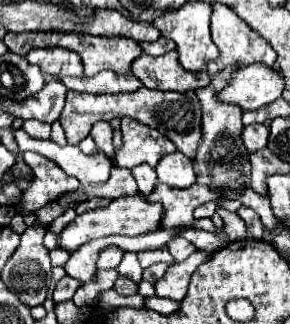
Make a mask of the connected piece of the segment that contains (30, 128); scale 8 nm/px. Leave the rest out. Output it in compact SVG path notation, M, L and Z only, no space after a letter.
M25 120L23 130L29 136L33 136L33 138L43 138L43 140L47 140L49 134L51 134L51 126L49 124L43 124L43 122L37 122L37 120Z

